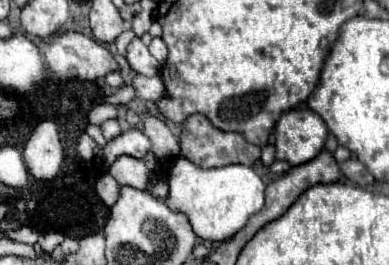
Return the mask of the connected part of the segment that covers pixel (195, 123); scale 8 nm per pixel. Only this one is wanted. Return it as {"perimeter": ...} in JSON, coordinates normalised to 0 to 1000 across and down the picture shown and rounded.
{"perimeter":[[[491,430],[470,460],[470,506],[460,521],[460,558],[465,566],[455,589],[481,596],[486,611],[496,611],[512,634],[563,634],[563,626],[584,626],[584,619],[650,626],[671,589],[671,558],[635,536],[620,498],[563,491],[542,468],[542,453],[527,430]]]}

